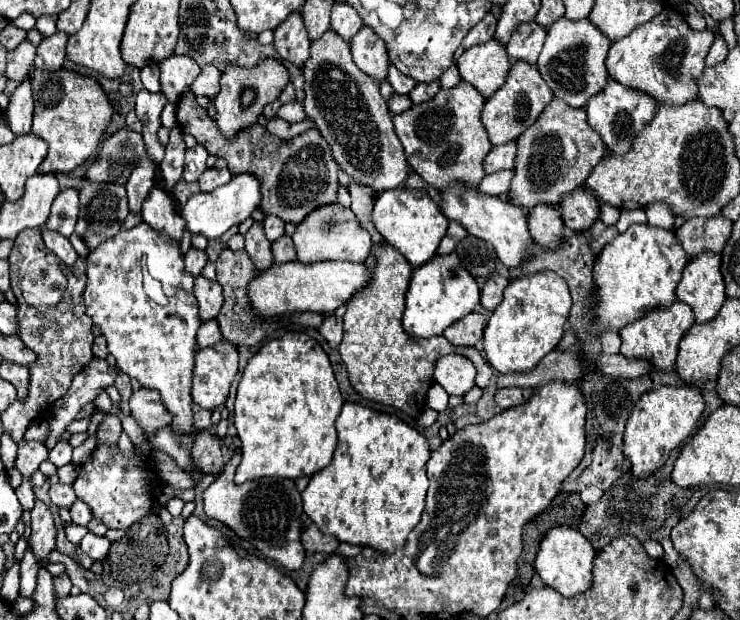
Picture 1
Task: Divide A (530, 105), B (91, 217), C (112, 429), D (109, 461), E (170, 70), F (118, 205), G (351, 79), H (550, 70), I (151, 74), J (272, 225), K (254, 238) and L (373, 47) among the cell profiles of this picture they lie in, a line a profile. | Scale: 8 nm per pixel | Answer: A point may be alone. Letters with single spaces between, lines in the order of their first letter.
A
B F
C
D
E
G
H
I
J
K
L

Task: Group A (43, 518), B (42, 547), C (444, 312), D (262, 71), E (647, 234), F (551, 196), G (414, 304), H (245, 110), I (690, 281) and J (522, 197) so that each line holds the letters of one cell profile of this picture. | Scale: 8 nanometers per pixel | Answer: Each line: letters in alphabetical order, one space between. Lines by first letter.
A B
C G
D H
E
F J
I

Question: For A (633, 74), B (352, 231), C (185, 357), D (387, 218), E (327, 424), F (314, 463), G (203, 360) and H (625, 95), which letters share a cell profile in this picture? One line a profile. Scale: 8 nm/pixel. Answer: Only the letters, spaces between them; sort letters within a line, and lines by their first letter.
A
B
C
D
E F
G
H

